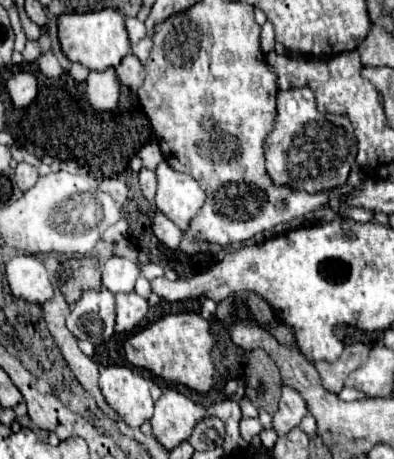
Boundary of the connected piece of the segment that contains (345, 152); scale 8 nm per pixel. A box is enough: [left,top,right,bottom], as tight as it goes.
[266,85,356,191]

